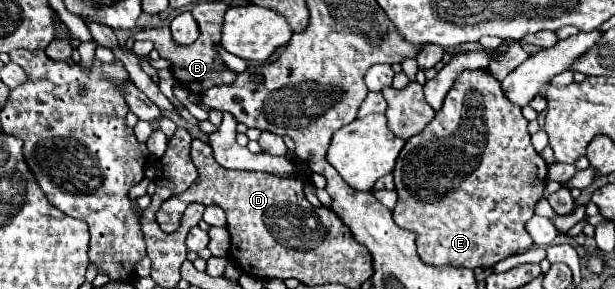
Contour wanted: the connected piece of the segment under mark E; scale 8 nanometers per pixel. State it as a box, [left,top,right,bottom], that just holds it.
[392,69,548,269]

